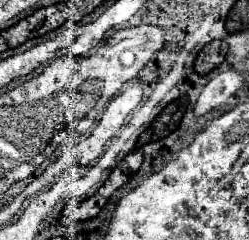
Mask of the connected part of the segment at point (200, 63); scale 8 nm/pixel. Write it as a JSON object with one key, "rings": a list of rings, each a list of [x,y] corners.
{"rings":[[[214,42],[214,44],[204,46],[204,50],[196,56],[194,70],[204,76],[216,66],[220,66],[222,62],[224,62],[224,42]]]}

